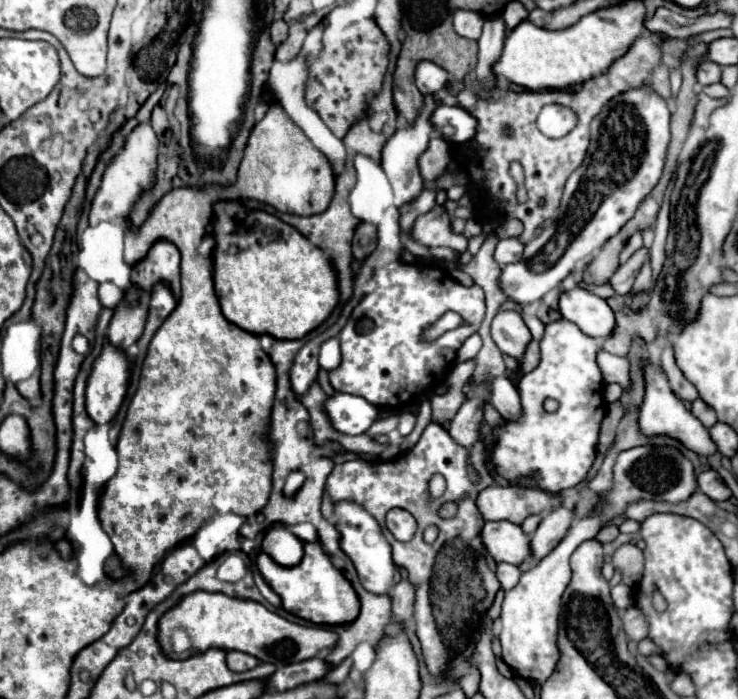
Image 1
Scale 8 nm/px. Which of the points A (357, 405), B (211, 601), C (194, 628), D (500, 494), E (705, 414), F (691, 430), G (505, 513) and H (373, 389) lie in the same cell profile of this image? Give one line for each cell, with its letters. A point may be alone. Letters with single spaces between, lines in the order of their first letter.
A
B C
D G
E
F
H

